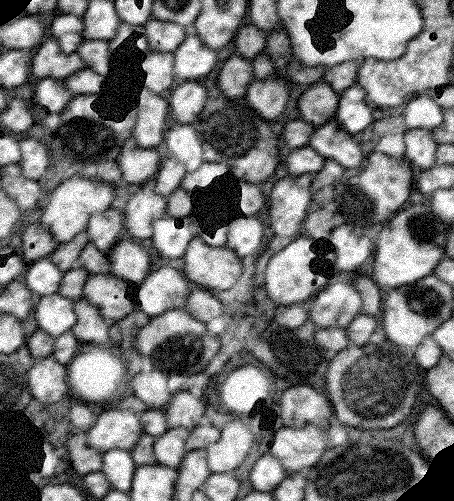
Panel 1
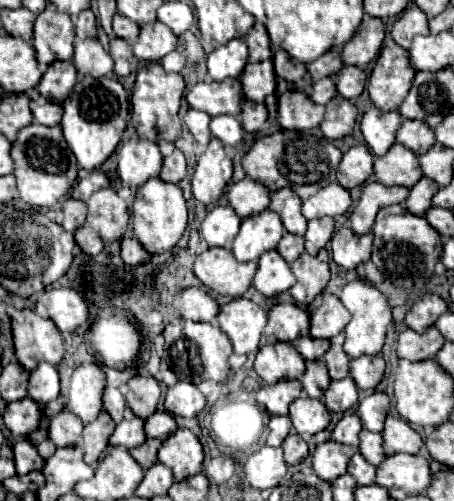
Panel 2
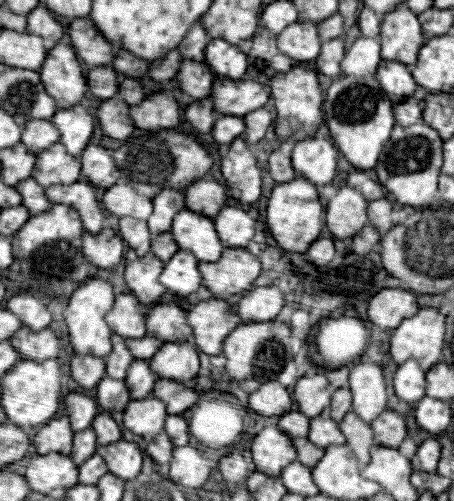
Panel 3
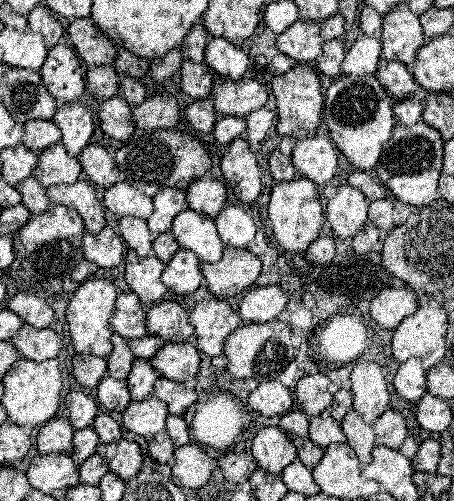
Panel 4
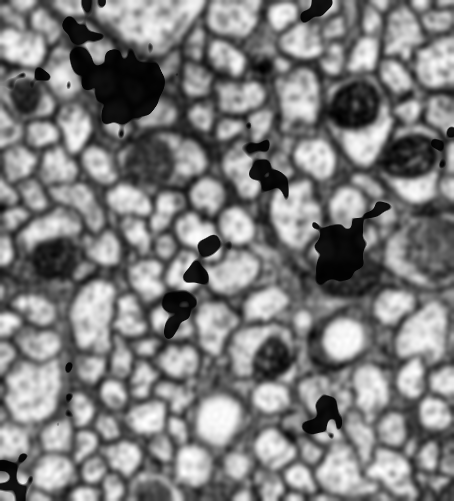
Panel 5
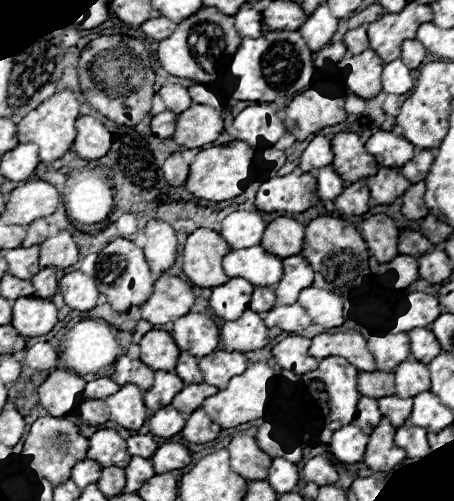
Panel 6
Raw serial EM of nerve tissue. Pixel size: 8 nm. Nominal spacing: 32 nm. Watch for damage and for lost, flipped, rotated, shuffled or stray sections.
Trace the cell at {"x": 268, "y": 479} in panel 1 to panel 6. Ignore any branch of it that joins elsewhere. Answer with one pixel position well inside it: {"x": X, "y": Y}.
{"x": 19, "y": 162}

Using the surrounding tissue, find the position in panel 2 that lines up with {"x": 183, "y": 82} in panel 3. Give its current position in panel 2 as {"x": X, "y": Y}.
{"x": 270, "y": 82}

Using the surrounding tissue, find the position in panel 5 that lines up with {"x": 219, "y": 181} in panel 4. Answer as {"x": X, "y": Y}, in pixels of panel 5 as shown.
{"x": 219, "y": 181}

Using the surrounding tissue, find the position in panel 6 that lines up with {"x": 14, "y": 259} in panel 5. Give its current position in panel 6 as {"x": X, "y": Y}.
{"x": 333, "y": 435}

